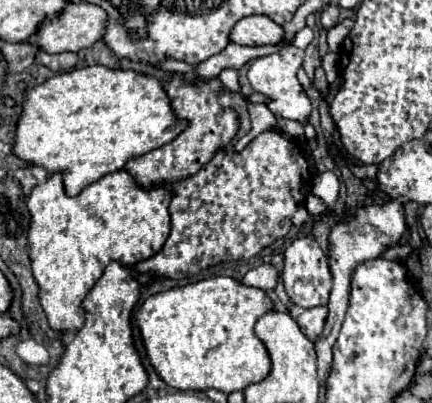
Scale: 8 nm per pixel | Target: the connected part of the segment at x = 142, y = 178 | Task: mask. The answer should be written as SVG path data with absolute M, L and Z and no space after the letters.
M174 74L174 78L166 84L166 92L172 98L172 106L176 110L176 116L190 120L190 126L176 136L170 144L164 144L140 158L134 158L126 164L124 170L128 170L138 184L150 188L150 186L162 186L178 182L178 178L186 178L194 172L198 172L210 158L216 154L218 148L224 148L232 142L232 138L238 132L238 116L232 108L222 108L216 102L216 96L220 94L222 82L218 78L210 82L192 84L188 80L182 80L182 76Z

